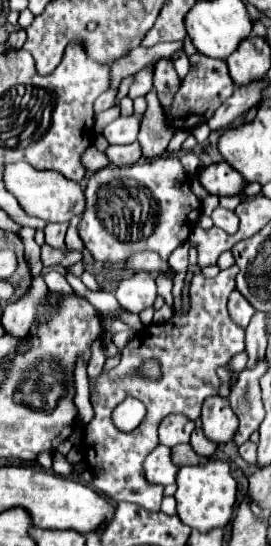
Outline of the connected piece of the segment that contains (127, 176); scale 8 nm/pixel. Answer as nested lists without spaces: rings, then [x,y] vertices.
[[[159,156],[155,160],[133,164],[133,166],[107,166],[93,172],[85,186],[85,200],[87,208],[79,222],[79,236],[91,256],[99,262],[107,264],[123,264],[123,258],[133,254],[135,250],[153,250],[163,260],[169,254],[189,240],[193,228],[201,216],[201,200],[193,194],[189,186],[189,176],[183,170],[177,156]]]

